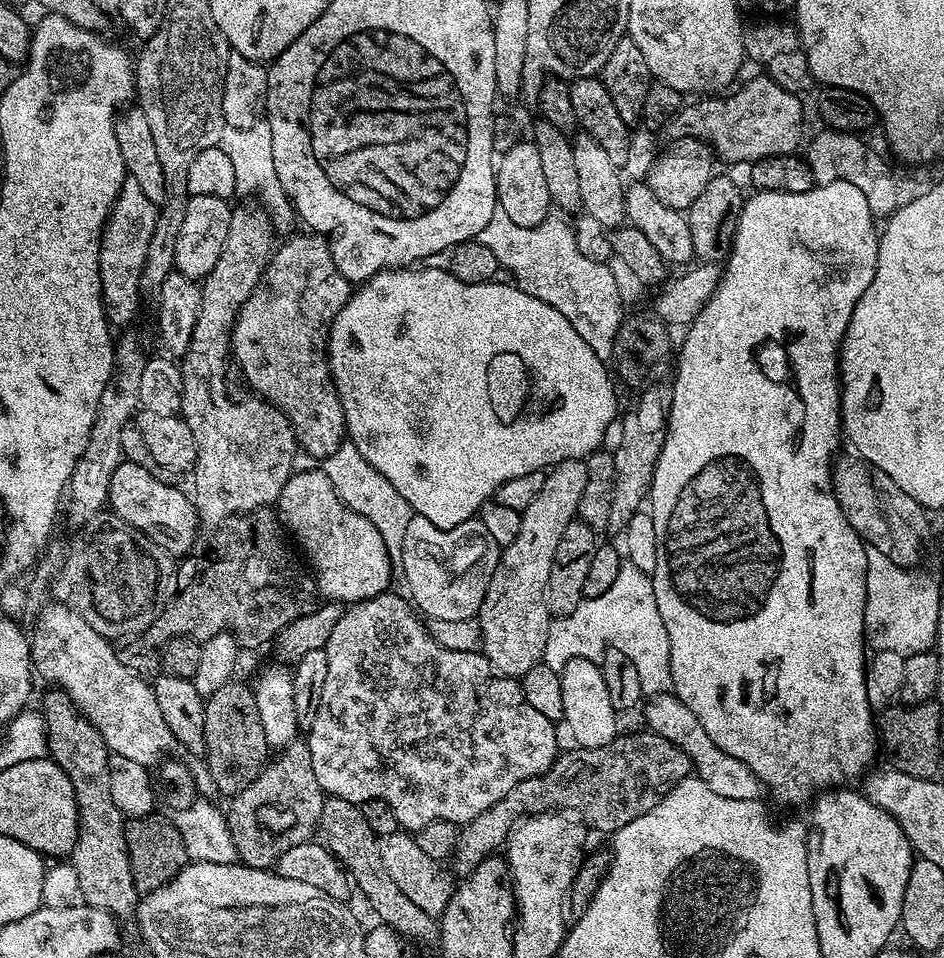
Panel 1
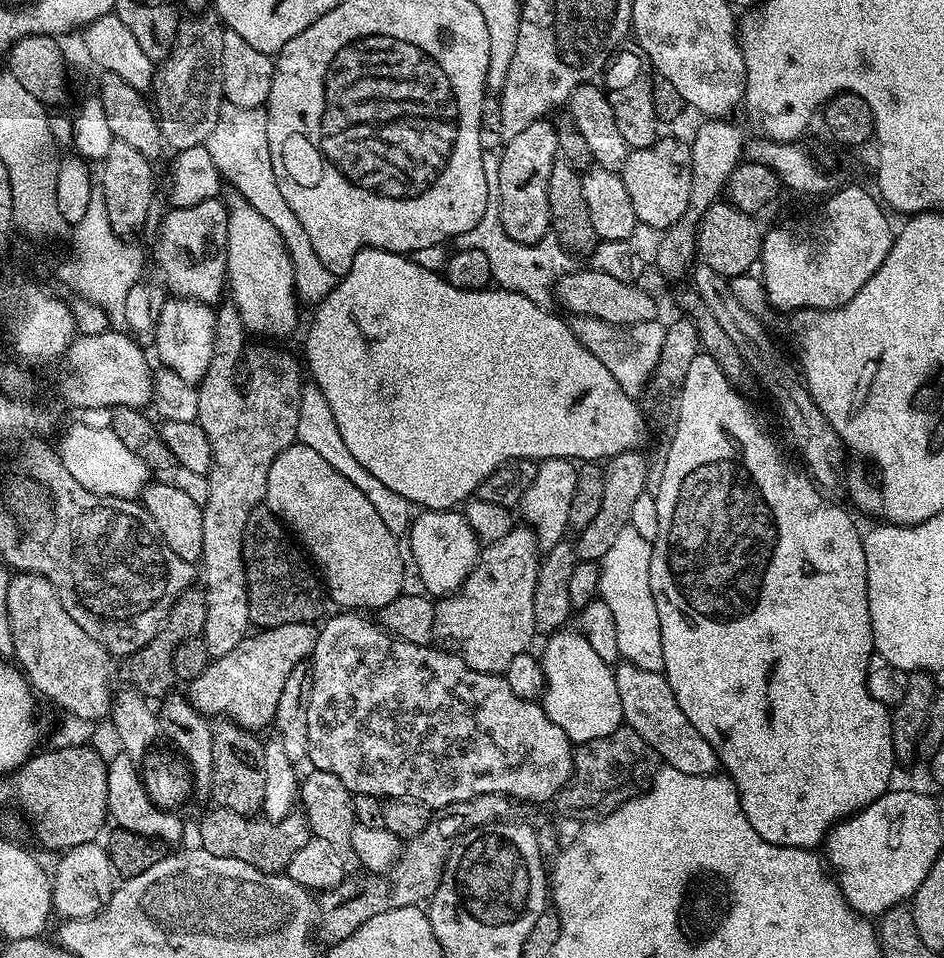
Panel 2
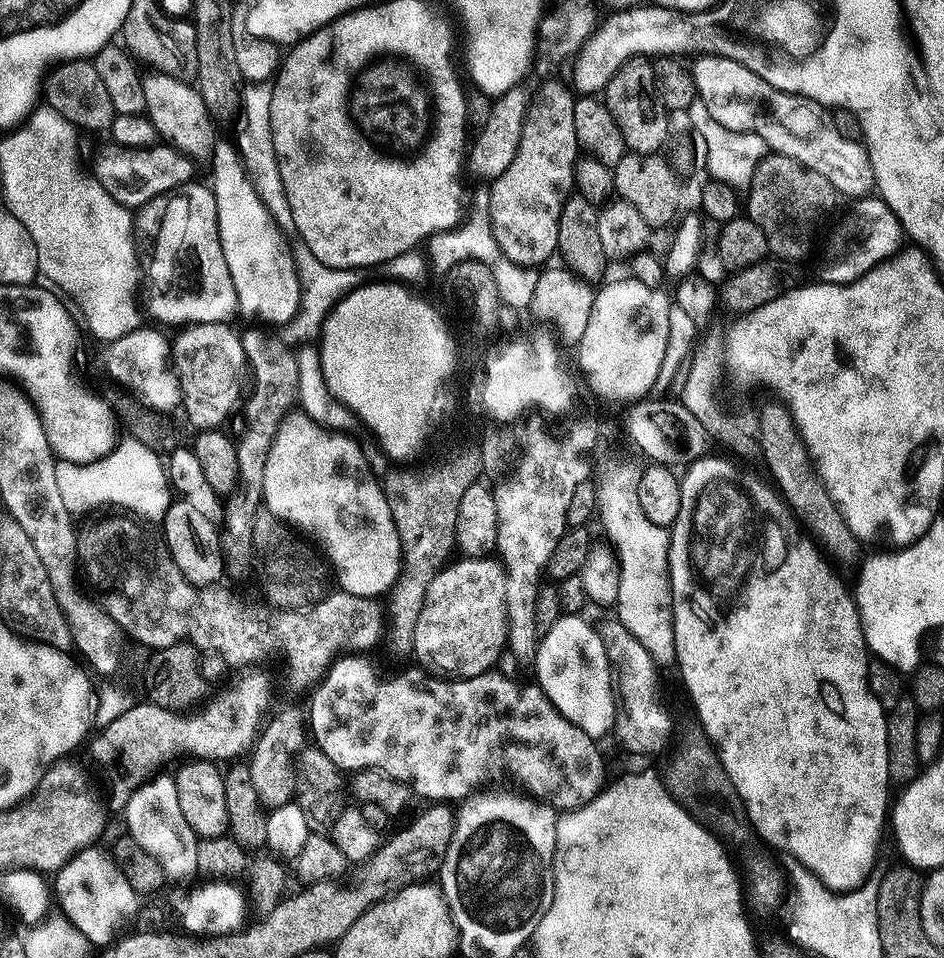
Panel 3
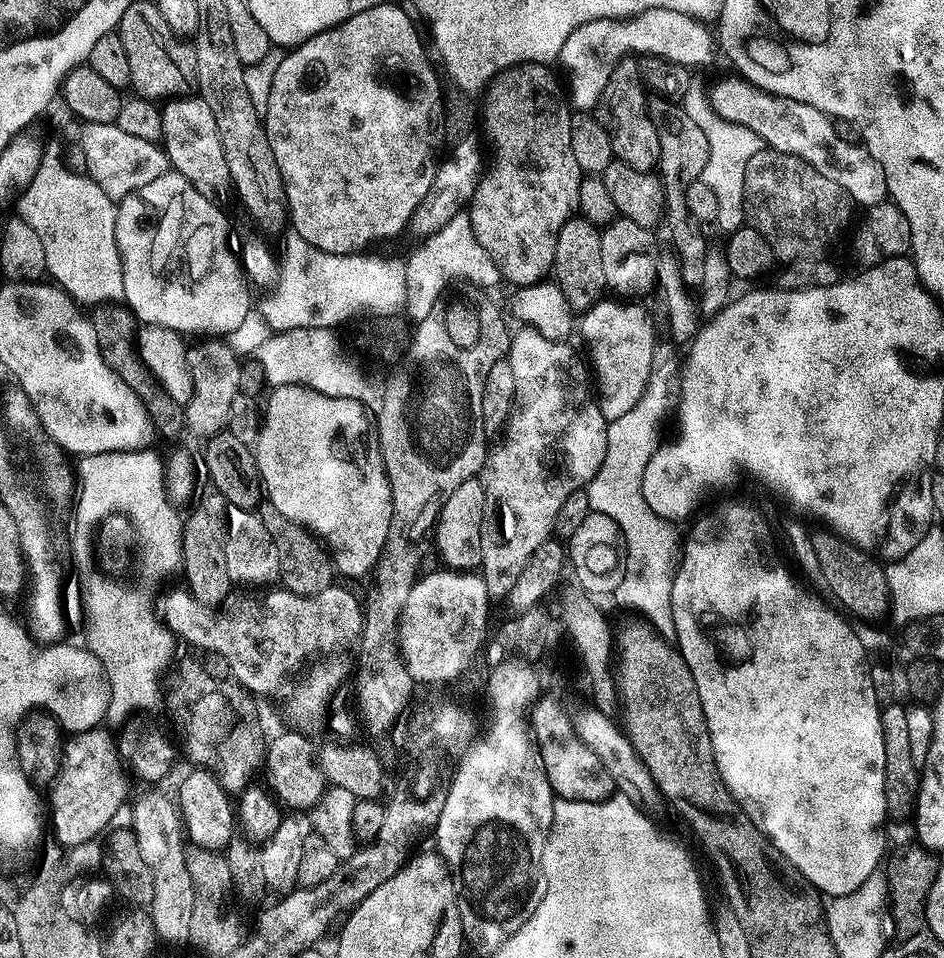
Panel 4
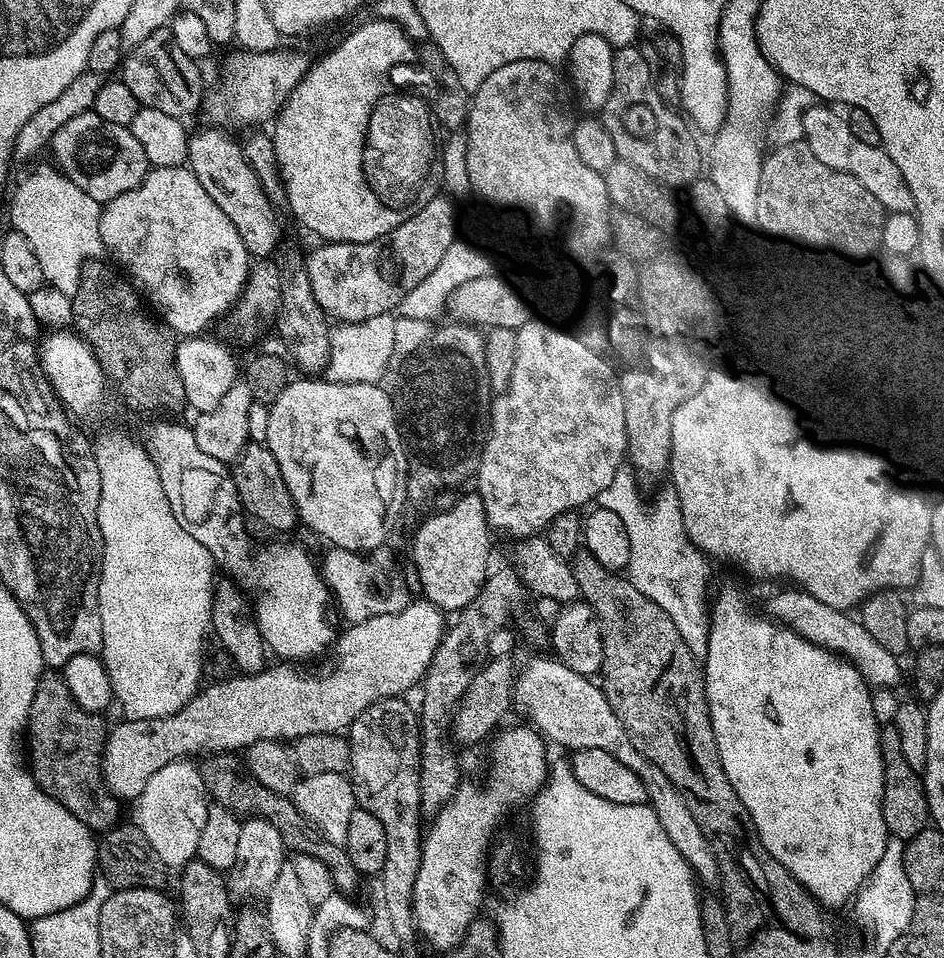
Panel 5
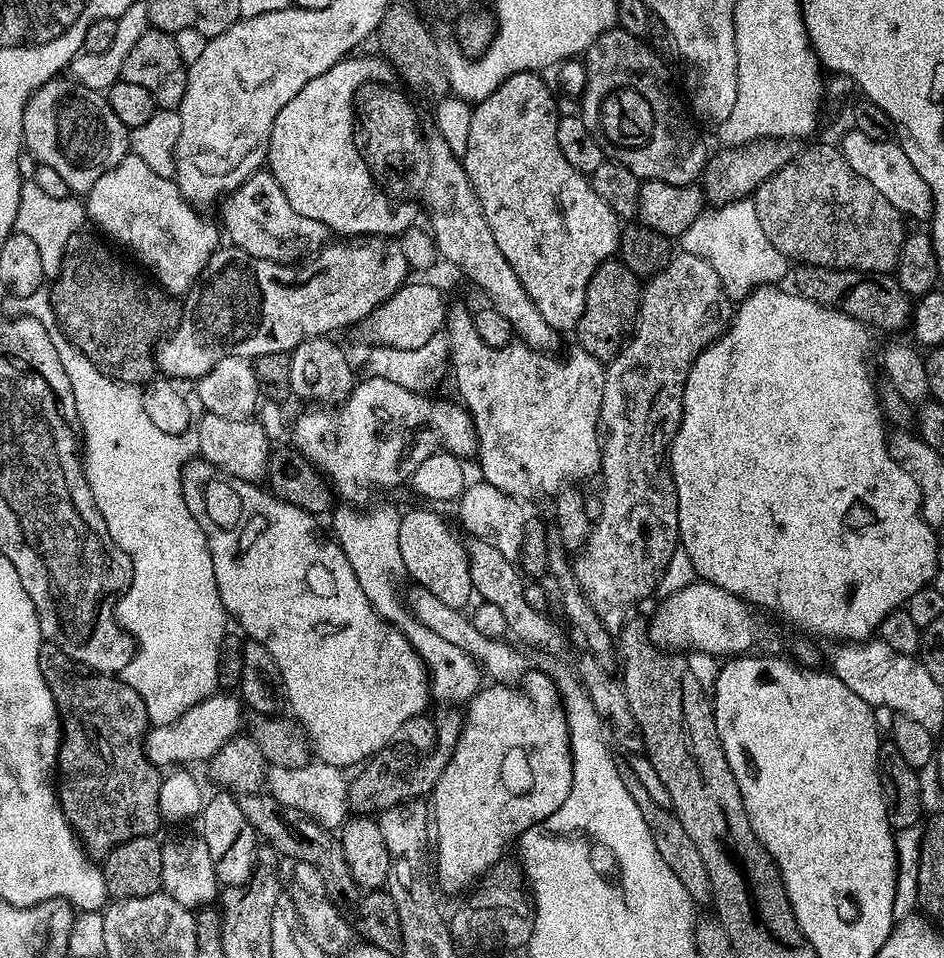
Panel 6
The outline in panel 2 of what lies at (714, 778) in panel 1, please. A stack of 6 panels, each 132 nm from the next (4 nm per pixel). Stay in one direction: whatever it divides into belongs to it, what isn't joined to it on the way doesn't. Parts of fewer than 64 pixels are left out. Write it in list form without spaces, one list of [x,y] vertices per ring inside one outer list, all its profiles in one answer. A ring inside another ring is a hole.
[[[631,662],[617,663],[614,671],[623,723],[642,734],[642,738],[646,738],[648,745],[667,767],[691,776],[713,775],[718,768],[716,751],[698,730],[694,730],[690,718],[682,714],[682,706],[678,706],[678,698],[668,685],[668,678],[663,671],[642,670]]]

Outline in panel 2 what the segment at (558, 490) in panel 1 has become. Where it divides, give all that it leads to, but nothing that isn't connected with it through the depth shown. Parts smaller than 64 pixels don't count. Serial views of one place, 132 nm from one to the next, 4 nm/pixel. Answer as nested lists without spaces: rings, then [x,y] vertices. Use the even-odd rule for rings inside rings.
[[[514,526],[510,530],[510,534],[506,534],[506,538],[502,538],[500,544],[489,544],[481,551],[479,560],[476,563],[476,567],[472,569],[472,572],[464,580],[464,584],[461,585],[458,592],[453,595],[447,595],[443,597],[436,604],[436,631],[434,633],[435,639],[439,641],[445,649],[451,650],[456,653],[457,656],[462,657],[472,669],[476,672],[491,672],[493,674],[507,673],[510,662],[514,662],[514,658],[518,658],[518,654],[529,651],[533,646],[532,639],[538,636],[536,630],[536,623],[534,622],[534,592],[536,590],[536,583],[540,577],[540,565],[542,563],[542,549],[536,542],[536,534],[531,528],[527,526]]]

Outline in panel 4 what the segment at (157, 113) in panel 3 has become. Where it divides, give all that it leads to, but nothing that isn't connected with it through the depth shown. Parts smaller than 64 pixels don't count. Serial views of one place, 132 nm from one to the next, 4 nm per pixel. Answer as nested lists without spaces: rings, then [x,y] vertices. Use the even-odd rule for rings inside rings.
[[[189,94],[183,98],[169,100],[160,109],[164,139],[162,147],[168,156],[168,163],[202,198],[220,204],[229,195],[233,195],[230,170],[226,166],[224,151],[218,138],[218,130],[214,126],[214,114],[210,114],[210,106],[200,99],[199,95]]]

